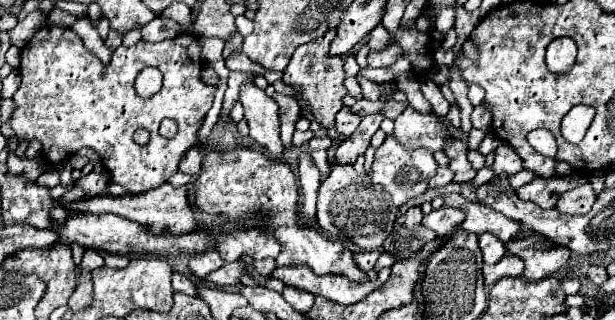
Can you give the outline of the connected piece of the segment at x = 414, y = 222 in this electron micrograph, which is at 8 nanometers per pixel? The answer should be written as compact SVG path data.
M419 207L407 209L401 217L397 217L393 235L387 237L387 241L383 243L383 249L393 253L395 259L401 261L413 255L421 245L425 245L433 237L437 237L431 229L427 229L421 223L421 219L423 219L423 213Z

